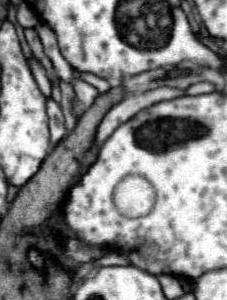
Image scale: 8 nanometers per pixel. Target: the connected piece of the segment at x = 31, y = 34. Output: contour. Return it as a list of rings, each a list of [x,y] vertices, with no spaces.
[[[26,28],[26,30],[24,30],[24,36],[26,36],[26,42],[28,42],[32,54],[34,54],[34,56],[44,64],[44,68],[50,72],[50,78],[58,82],[58,78],[56,78],[56,74],[54,74],[54,70],[52,70],[52,64],[50,64],[50,60],[46,58],[46,54],[44,54],[44,50],[42,50],[42,44],[40,44],[40,38],[38,38],[36,30],[34,30],[34,28]]]

